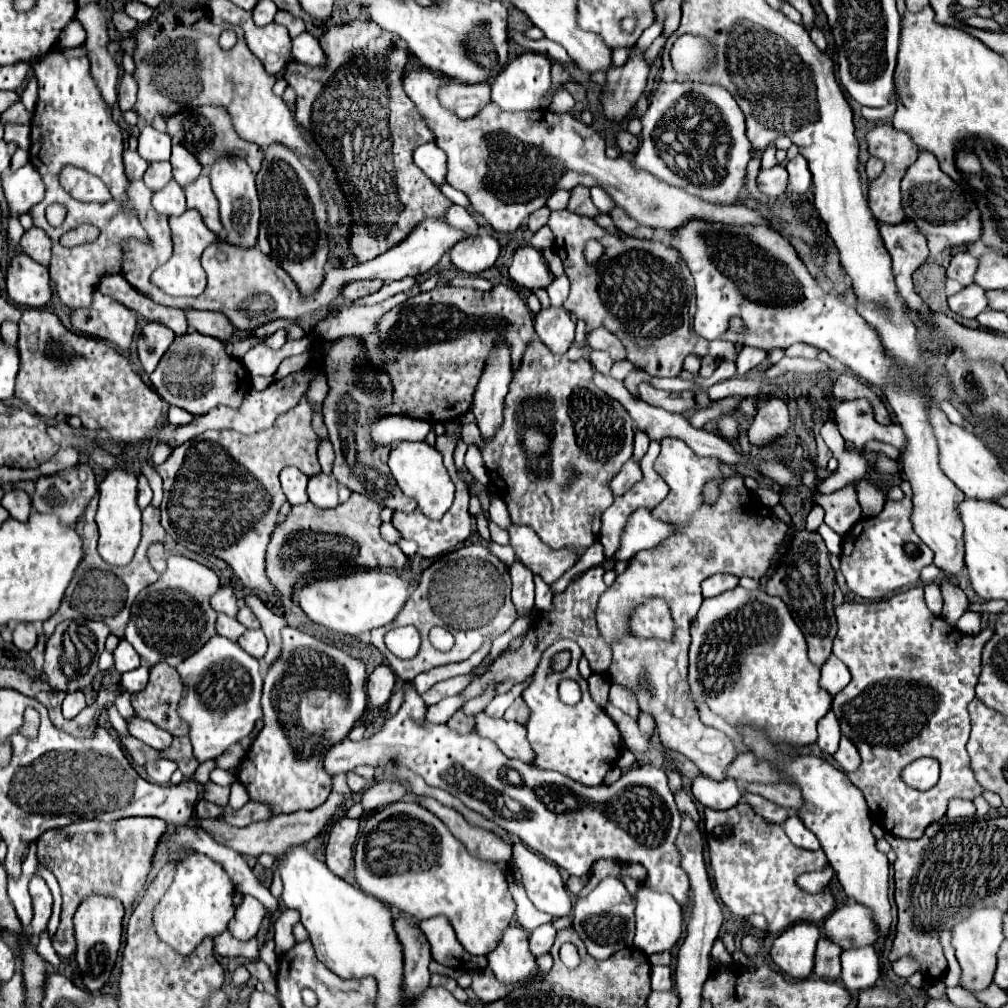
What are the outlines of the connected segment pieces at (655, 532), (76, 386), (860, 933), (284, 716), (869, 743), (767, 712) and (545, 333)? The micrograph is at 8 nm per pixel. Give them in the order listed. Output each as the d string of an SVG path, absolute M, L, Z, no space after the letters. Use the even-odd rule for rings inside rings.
M638 509L626 525L626 529L622 533L622 545L614 557L630 559L638 551L654 549L658 545L658 541L668 539L676 531L678 531L678 525L660 521L660 519L652 517L652 513L648 513L646 509Z
M32 307L22 309L18 347L20 347L20 371L16 379L16 397L22 399L40 417L54 419L60 411L64 411L66 415L78 415L82 419L84 429L88 431L106 429L114 439L122 439L128 443L146 441L152 429L162 423L164 401L154 389L150 389L140 379L140 375L132 371L128 361L114 347L106 345L106 341L88 335L76 335L64 329L60 319L52 311Z
M848 901L830 913L824 921L824 935L842 949L872 945L878 939L878 925L870 909L856 901Z
M284 627L282 641L280 661L264 677L264 729L254 739L238 771L238 781L248 789L250 799L268 801L274 815L316 809L328 799L332 777L322 767L322 753L348 737L368 705L362 661L292 627Z
M920 585L878 603L844 603L834 611L838 617L834 655L844 661L852 673L852 681L834 695L834 715L840 721L842 735L858 747L862 757L860 769L848 777L864 793L872 821L896 837L918 839L930 823L938 823L944 817L950 799L960 797L974 801L984 793L972 773L966 751L970 737L968 703L974 699L974 687L982 671L982 649L994 631L982 629L978 635L964 635L952 629L950 639L950 627L942 617L928 611ZM918 757L934 757L940 763L940 781L930 791L916 791L900 777L902 769Z
M740 585L712 599L704 599L696 621L692 621L688 683L692 697L708 703L708 707L730 725L744 721L756 729L764 729L776 743L814 743L818 739L816 723L830 711L832 705L830 693L820 687L820 669L810 663L806 639L784 601L780 597L770 597L766 591L748 591Z
M546 307L534 315L534 329L552 353L566 353L574 341L576 319L564 307Z

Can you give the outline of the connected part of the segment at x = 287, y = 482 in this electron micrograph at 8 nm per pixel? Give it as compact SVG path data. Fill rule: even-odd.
M296 467L282 469L280 483L282 483L284 495L286 495L286 499L288 499L290 505L302 505L302 503L308 501L308 495L306 495L308 475L300 473L300 469L296 469Z

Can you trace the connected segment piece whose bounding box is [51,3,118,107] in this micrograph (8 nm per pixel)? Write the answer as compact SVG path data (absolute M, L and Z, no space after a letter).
M86 3L78 7L76 19L82 23L86 31L84 45L77 48L60 49L58 45L51 52L62 52L66 57L73 58L75 53L84 53L92 63L92 77L96 85L100 85L104 101L112 107L118 99L116 85L118 85L118 63L114 55L108 51L108 15L100 3Z

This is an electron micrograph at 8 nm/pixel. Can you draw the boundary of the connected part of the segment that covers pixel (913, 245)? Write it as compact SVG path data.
M900 223L900 225L880 225L880 235L884 239L884 245L892 257L894 263L894 277L898 291L902 299L906 301L908 309L918 313L930 323L932 311L924 305L924 301L914 293L912 287L912 273L920 263L926 261L928 257L928 247L926 247L926 237L922 237L916 229L914 223Z

